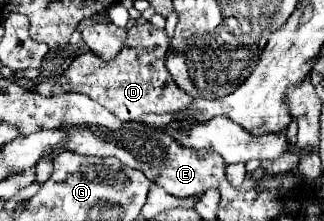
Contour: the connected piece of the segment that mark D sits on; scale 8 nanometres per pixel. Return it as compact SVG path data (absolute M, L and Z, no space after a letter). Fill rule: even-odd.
M151 23L133 25L127 33L121 53L115 59L107 63L93 53L83 53L71 63L71 67L63 75L49 77L47 81L37 83L35 91L47 97L65 91L89 95L121 121L137 121L149 113L157 115L177 113L179 109L185 109L193 99L185 91L181 91L171 73L167 73L165 67L167 49L169 49L169 39L163 29L155 29Z

